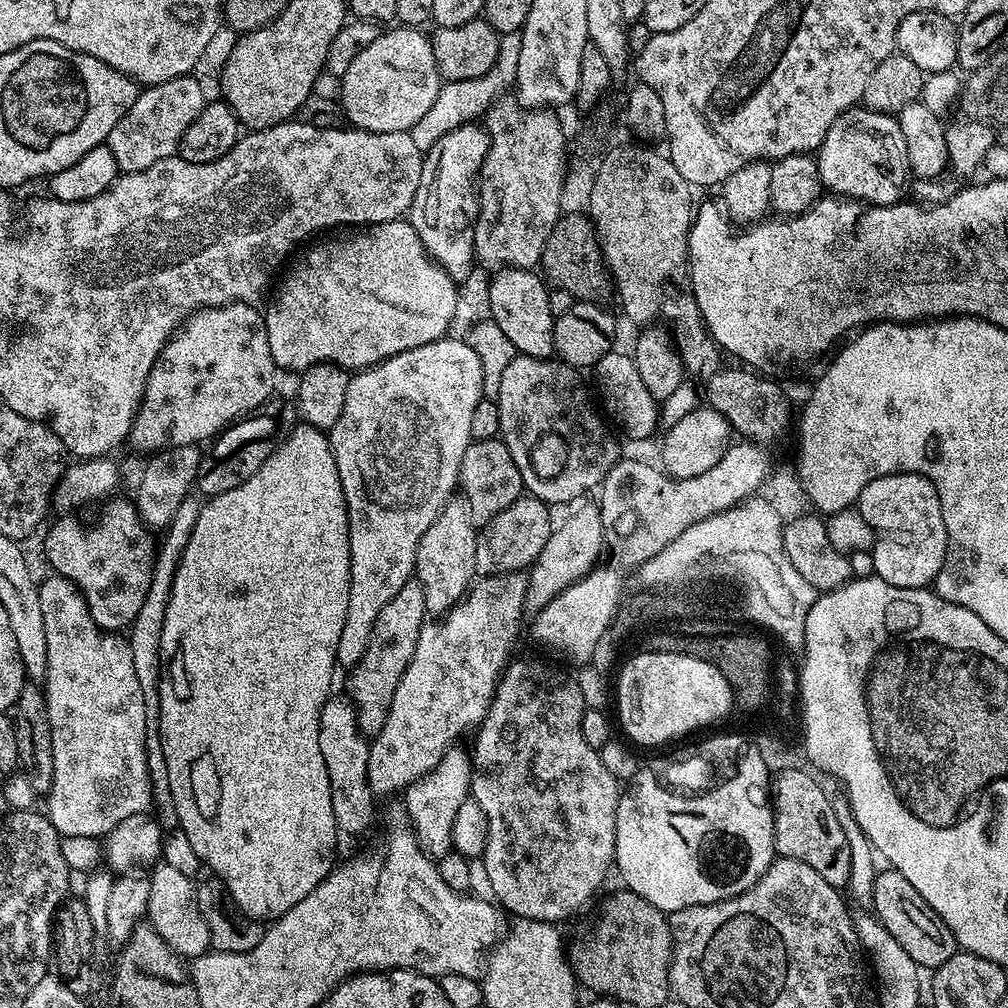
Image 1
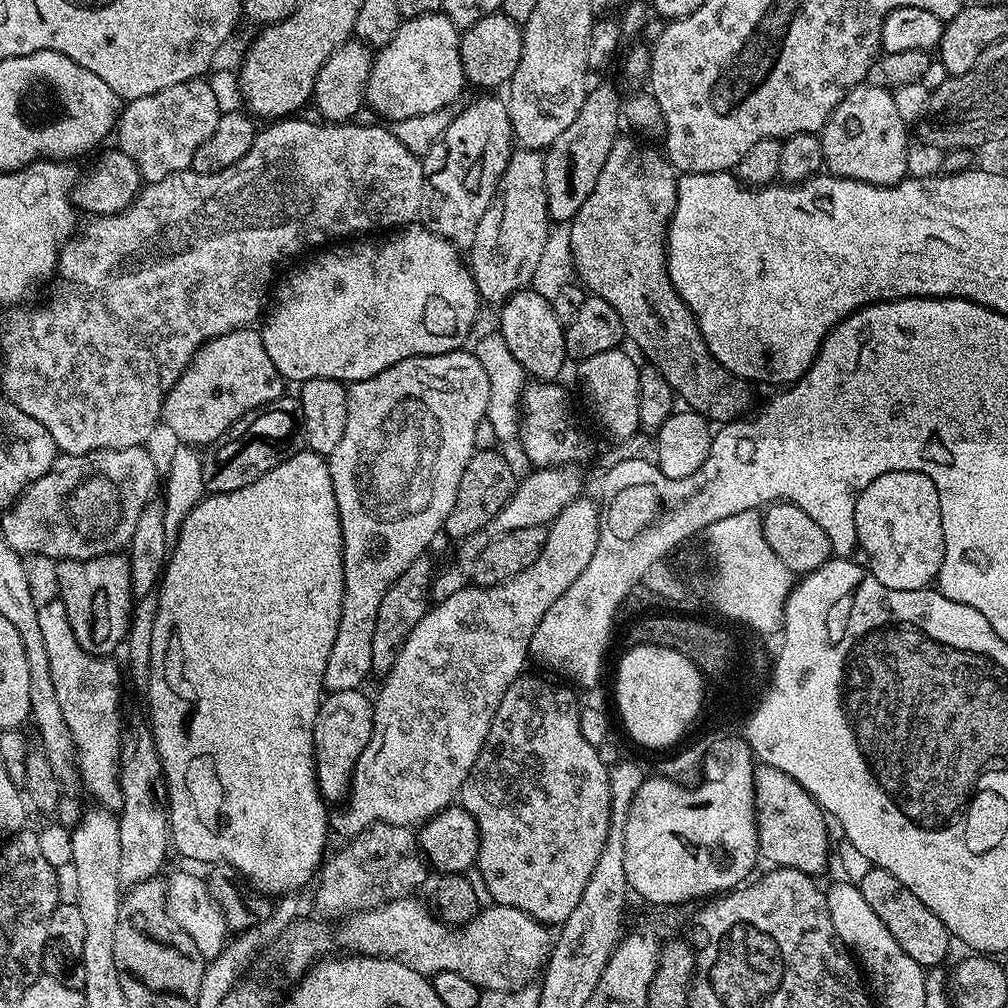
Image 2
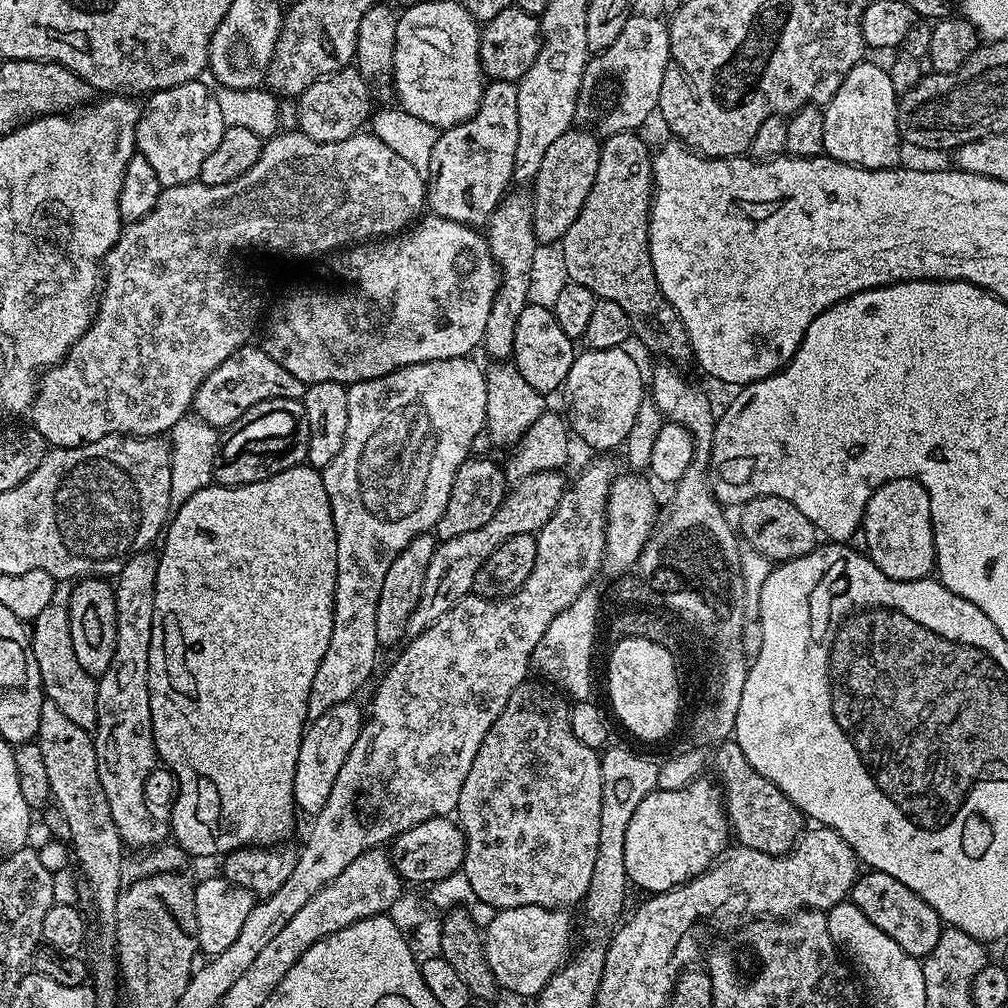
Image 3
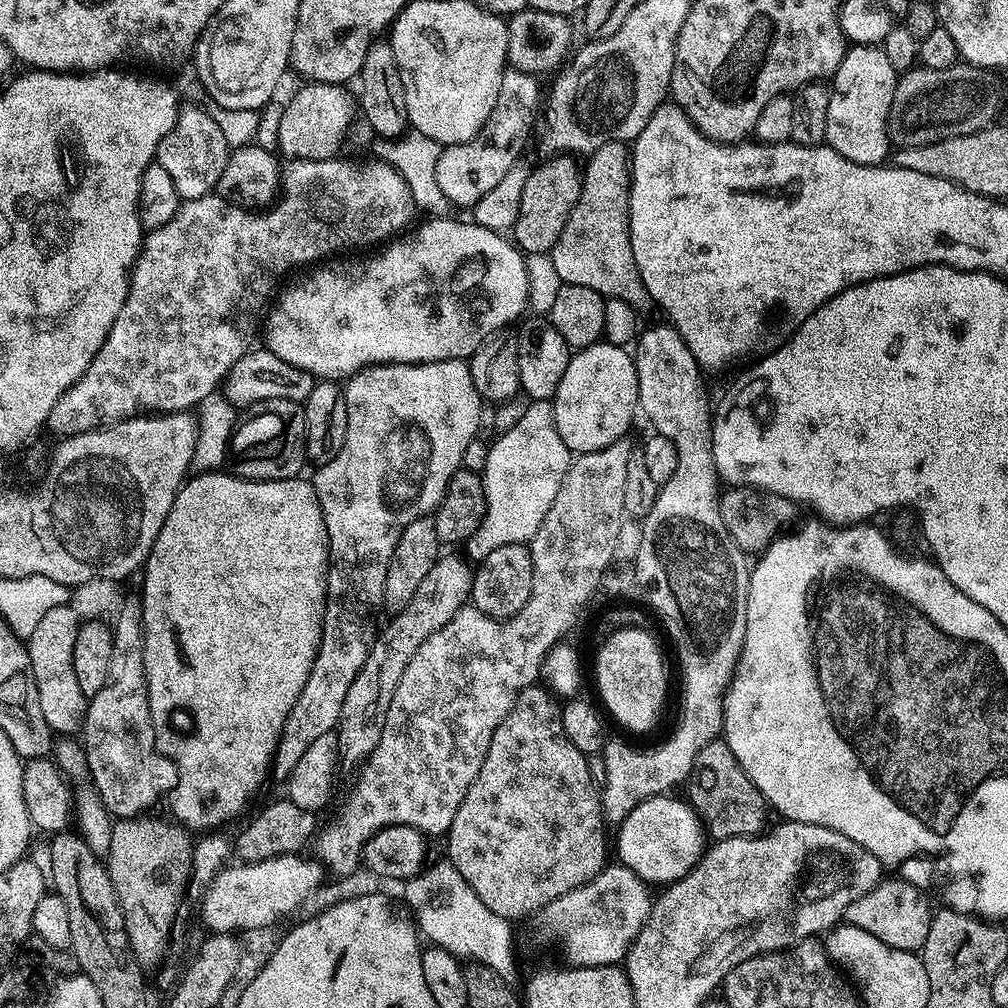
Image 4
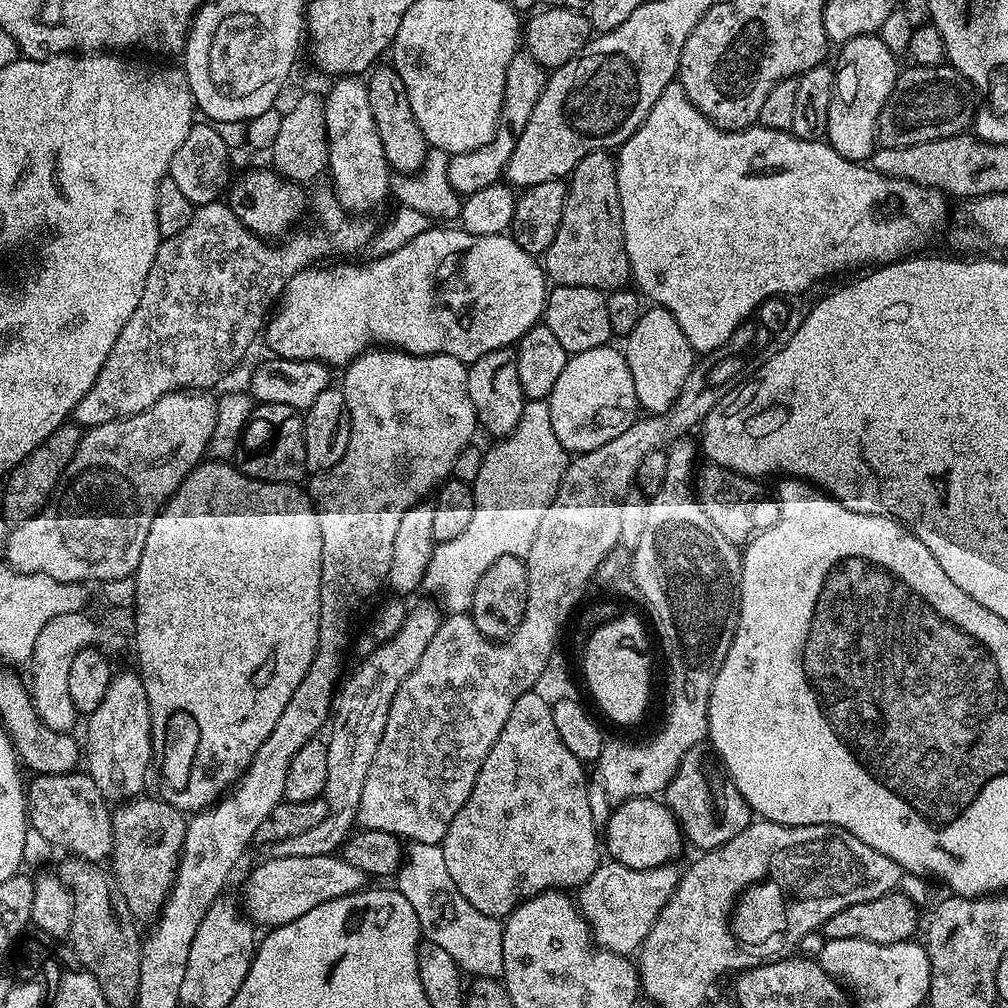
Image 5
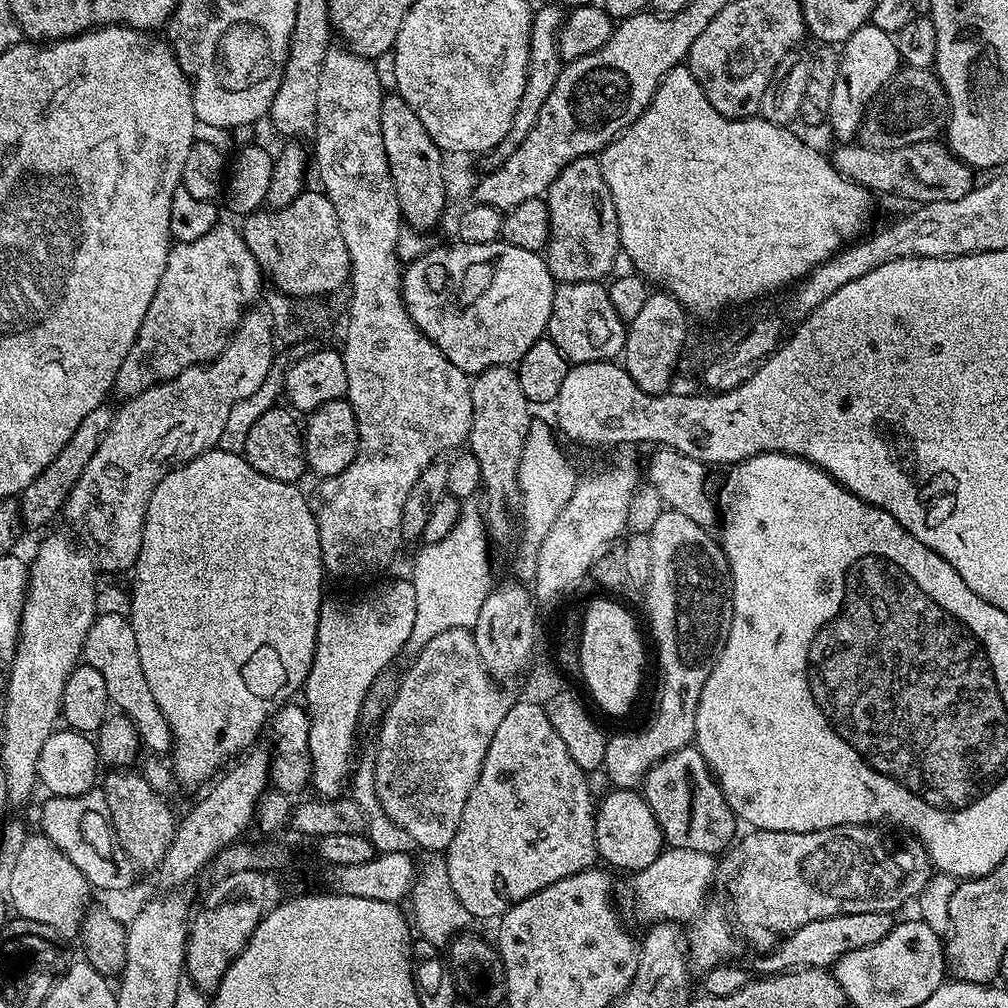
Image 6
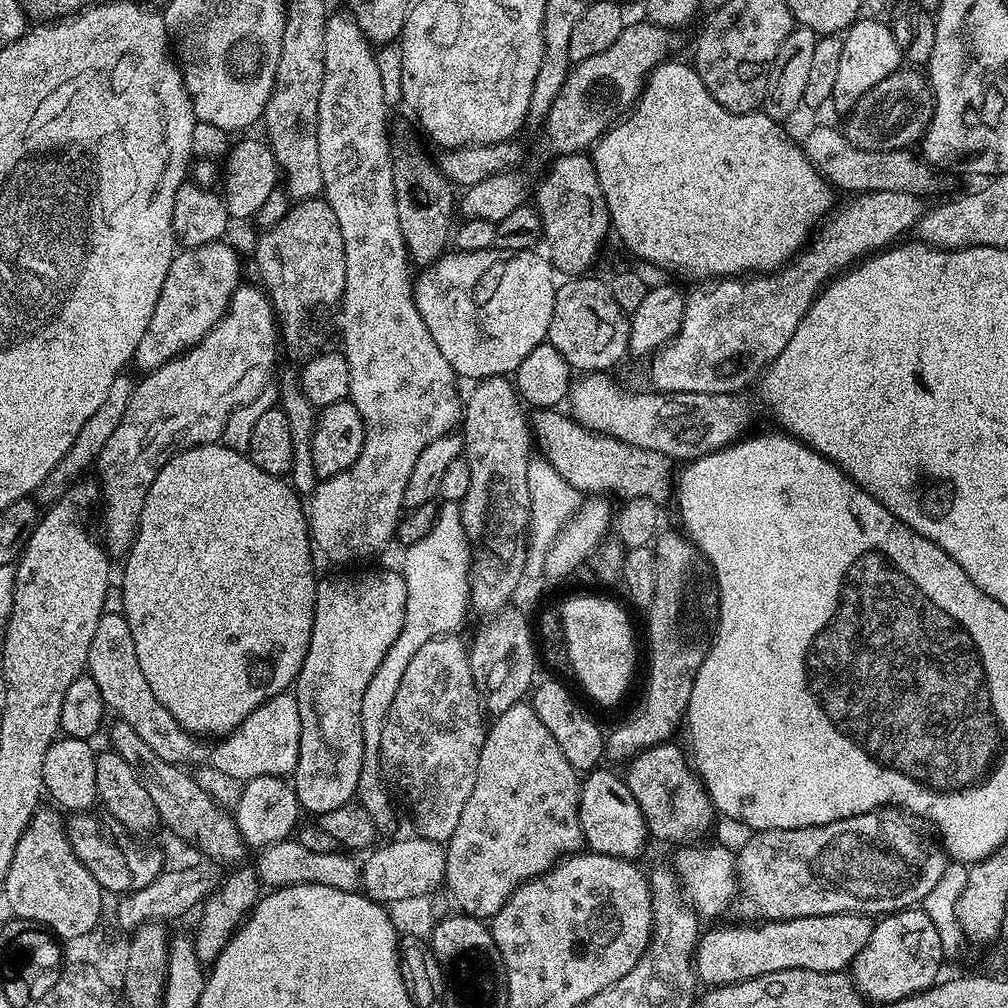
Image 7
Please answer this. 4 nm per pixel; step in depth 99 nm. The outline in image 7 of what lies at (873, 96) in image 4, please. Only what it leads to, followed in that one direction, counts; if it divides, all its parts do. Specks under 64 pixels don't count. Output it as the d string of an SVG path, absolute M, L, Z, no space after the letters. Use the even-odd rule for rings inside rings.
M860 18L842 36L842 59L838 65L838 75L834 81L834 94L830 101L840 114L846 114L856 105L858 98L866 94L878 82L882 82L890 74L899 72L902 57L898 50L898 42L894 42L891 27L880 18Z

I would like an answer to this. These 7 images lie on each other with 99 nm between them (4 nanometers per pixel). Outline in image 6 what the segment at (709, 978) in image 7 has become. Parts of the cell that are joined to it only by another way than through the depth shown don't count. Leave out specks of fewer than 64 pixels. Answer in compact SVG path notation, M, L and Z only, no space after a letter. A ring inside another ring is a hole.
M867 912L866 914L838 914L830 918L818 918L818 922L806 922L789 936L785 936L775 948L763 953L756 964L757 973L775 974L798 968L827 969L835 965L850 950L862 950L862 946L874 946L890 934L894 923L891 912Z

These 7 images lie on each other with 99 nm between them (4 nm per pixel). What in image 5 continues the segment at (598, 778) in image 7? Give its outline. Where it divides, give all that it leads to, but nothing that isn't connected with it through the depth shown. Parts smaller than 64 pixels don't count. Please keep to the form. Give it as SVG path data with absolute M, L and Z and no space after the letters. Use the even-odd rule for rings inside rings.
M643 796L627 800L625 804L615 805L611 809L612 817L608 820L608 825L603 825L602 840L606 845L606 852L611 859L618 861L620 864L630 866L634 870L650 870L663 864L673 863L680 852L680 847L685 847L686 841L680 830L680 823L676 821L676 816L668 805L656 798Z

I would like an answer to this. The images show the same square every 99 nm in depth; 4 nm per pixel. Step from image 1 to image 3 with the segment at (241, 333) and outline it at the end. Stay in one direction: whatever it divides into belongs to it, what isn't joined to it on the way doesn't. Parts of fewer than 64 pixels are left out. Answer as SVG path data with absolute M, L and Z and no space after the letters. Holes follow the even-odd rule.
M245 346L230 354L230 358L211 372L196 391L195 415L217 430L228 429L235 420L242 418L242 414L246 414L246 410L250 410L250 406L258 402L266 402L270 398L304 399L306 385L303 382L294 378L286 366L278 366L278 362L274 362L263 347L251 347Z

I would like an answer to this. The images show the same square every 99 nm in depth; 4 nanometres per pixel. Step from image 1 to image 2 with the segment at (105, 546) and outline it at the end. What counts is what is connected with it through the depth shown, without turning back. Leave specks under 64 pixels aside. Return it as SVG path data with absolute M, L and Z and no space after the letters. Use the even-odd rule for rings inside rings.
M113 554L89 560L61 560L56 565L60 601L66 606L78 644L91 656L108 656L125 643L134 597L127 555Z

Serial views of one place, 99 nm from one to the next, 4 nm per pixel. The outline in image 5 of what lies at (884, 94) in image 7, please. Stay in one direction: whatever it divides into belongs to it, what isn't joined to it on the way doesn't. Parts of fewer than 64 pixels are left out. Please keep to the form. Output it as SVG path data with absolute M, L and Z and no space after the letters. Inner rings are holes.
M944 62L934 66L908 66L905 72L903 69L897 75L894 90L890 98L886 98L886 106L882 106L880 123L876 126L879 147L918 146L918 142L934 142L938 138L950 138L967 133L973 127L977 103L972 85L957 68Z

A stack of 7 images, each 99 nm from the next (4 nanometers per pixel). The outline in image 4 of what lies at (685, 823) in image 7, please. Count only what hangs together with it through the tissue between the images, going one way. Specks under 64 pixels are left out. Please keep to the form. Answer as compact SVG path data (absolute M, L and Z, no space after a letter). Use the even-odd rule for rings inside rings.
M722 738L714 742L706 742L702 750L698 750L698 758L694 758L694 766L686 781L686 799L694 811L700 815L700 823L706 826L706 832L713 841L734 838L735 836L759 836L765 831L764 823L768 820L770 805L763 794L750 782L750 778L742 770L742 766L734 758L730 746Z

